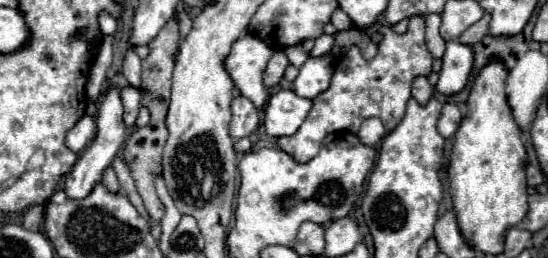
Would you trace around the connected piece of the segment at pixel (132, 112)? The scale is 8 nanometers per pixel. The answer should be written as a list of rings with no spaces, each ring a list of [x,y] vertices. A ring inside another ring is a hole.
[[[126,86],[122,88],[120,94],[122,94],[122,104],[124,104],[124,124],[132,128],[140,112],[140,90],[134,86]]]

